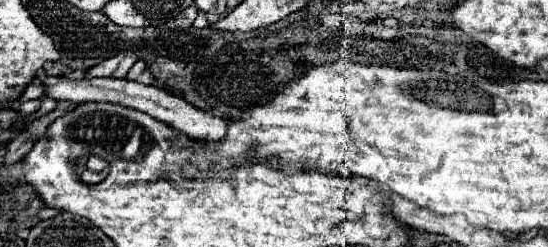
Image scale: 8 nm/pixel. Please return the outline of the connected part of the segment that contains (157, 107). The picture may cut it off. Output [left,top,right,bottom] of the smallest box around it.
[44,77,228,141]

